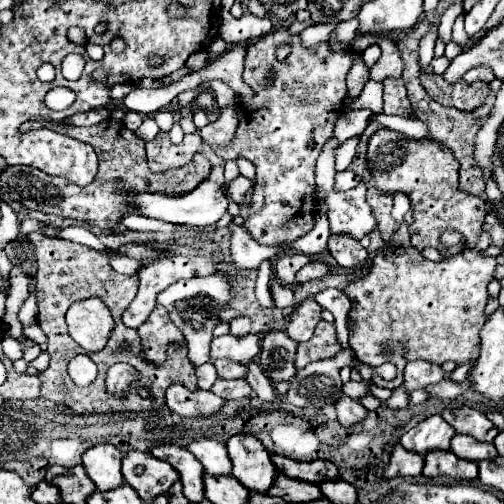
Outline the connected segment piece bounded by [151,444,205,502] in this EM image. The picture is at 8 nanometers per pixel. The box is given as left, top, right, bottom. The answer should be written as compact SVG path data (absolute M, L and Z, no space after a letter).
M163 444L151 450L151 454L159 460L169 462L179 474L183 482L183 492L191 502L205 500L205 488L203 488L203 476L205 470L201 468L201 462L187 450L171 444Z

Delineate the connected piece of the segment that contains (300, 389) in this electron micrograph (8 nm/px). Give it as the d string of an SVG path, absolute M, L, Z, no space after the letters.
M349 348L341 350L335 358L307 364L303 370L297 370L293 380L289 382L287 400L299 408L305 408L309 404L315 408L325 408L329 404L335 404L343 396L339 370L343 366L353 368L355 364L357 360Z

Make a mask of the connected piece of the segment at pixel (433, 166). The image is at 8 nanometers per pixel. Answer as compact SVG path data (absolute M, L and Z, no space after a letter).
M379 128L369 138L367 152L367 164L375 186L383 194L401 192L411 198L413 222L409 225L409 232L413 248L423 250L425 246L433 246L445 256L457 254L457 250L443 250L439 244L439 234L449 228L461 232L471 248L483 250L489 246L489 234L481 230L487 204L485 200L477 200L477 196L459 190L459 162L449 148L429 140L411 140L401 132Z

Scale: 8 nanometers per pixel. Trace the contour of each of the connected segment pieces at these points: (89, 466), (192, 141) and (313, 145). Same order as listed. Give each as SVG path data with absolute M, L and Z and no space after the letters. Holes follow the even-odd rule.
M113 444L93 446L83 454L83 466L89 478L95 482L97 490L107 492L109 488L119 488L125 480L121 476L123 454Z
M159 132L157 138L147 144L147 164L153 172L183 166L195 156L199 142L199 134L185 134L181 144L173 144L165 132Z
M275 30L255 44L247 46L245 54L245 72L243 80L255 90L251 102L237 106L239 112L239 128L235 132L235 140L227 148L215 148L215 154L228 160L236 160L237 156L245 156L255 164L255 184L251 188L251 204L249 216L245 220L245 230L265 246L279 246L285 252L291 252L291 242L305 236L315 224L315 160L323 148L323 144L333 138L333 124L343 114L343 100L347 96L345 76L351 68L351 52L329 52L327 44L321 44L317 54L311 54L301 46L299 36L291 36L287 30ZM289 44L291 54L287 60L280 62L275 56L277 48ZM269 70L275 70L275 82L267 84L265 76ZM283 200L289 202L291 208L283 208Z

